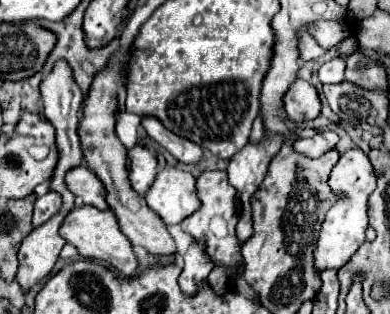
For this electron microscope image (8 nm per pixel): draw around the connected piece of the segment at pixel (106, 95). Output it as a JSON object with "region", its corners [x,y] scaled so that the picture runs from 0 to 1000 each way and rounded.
{"region":[[[285,188],[279,213],[254,232],[233,271],[228,309],[213,334],[213,379],[203,398],[203,436],[218,513],[228,519],[233,545],[269,583],[274,602],[274,646],[285,672],[305,697],[310,736],[336,761],[341,780],[367,787],[377,806],[397,818],[433,818],[454,812],[454,780],[438,742],[428,736],[428,717],[408,697],[397,672],[387,672],[362,621],[351,621],[326,570],[326,475],[310,462],[310,449],[295,430],[295,341],[300,341],[300,252],[315,258],[315,239],[295,232],[295,188]]]}

